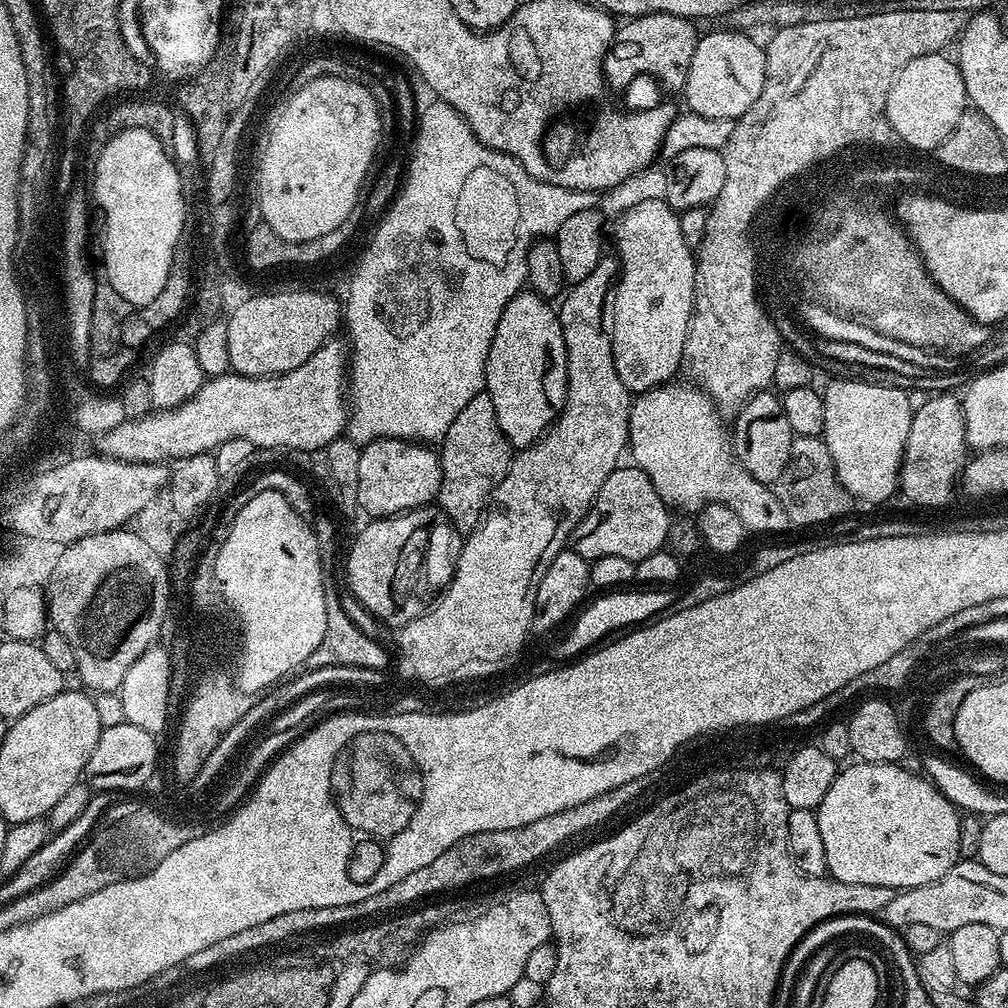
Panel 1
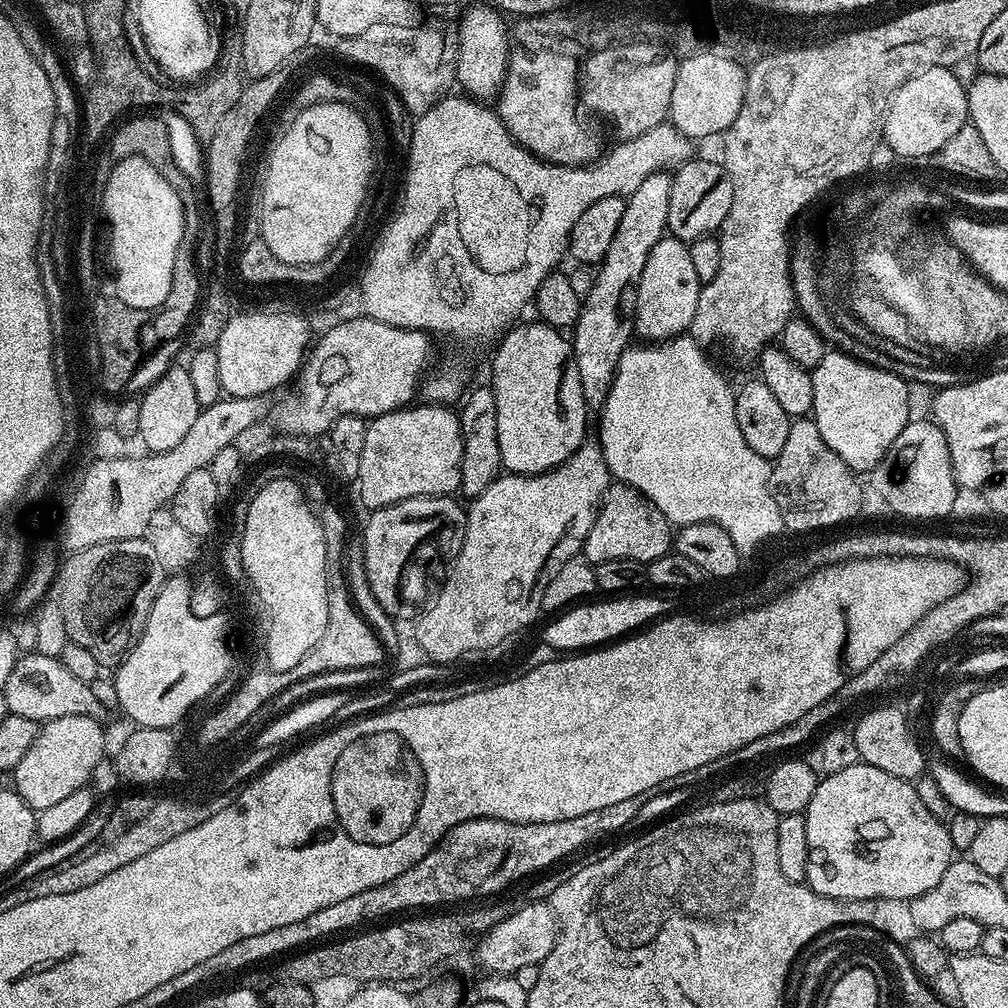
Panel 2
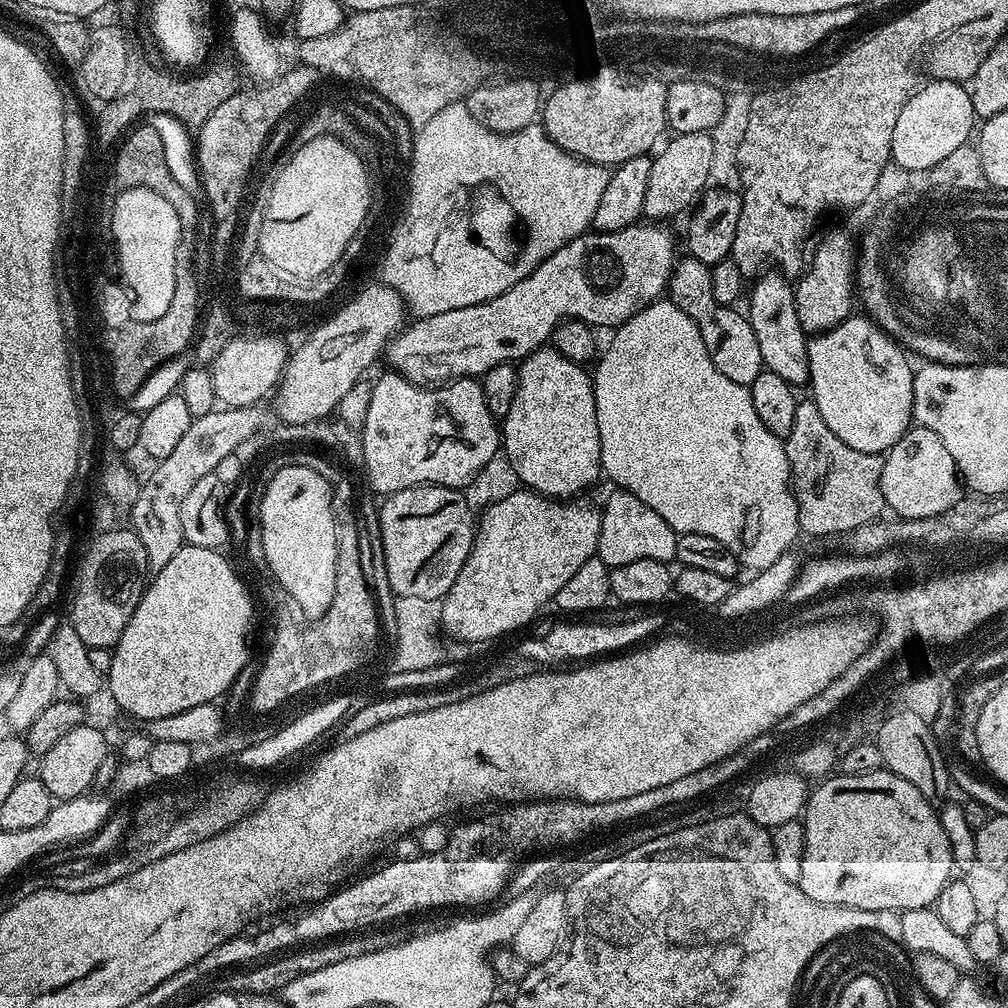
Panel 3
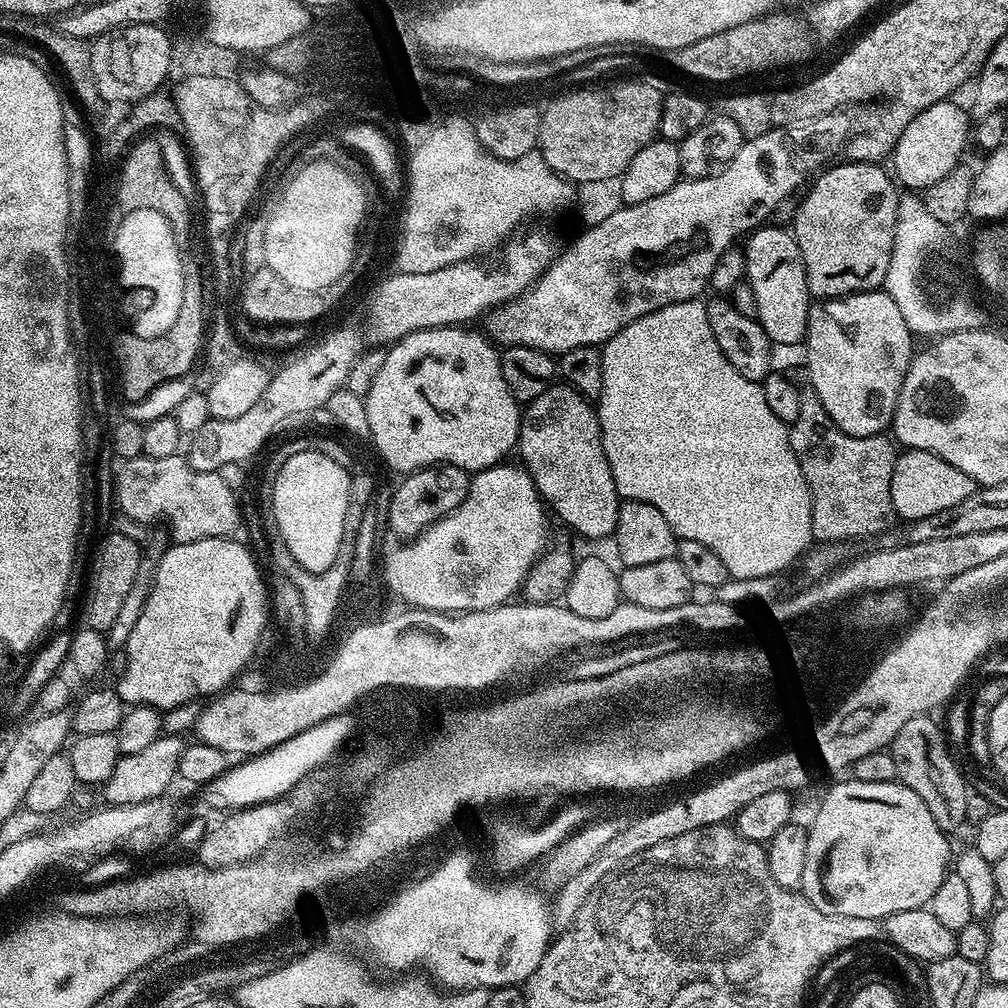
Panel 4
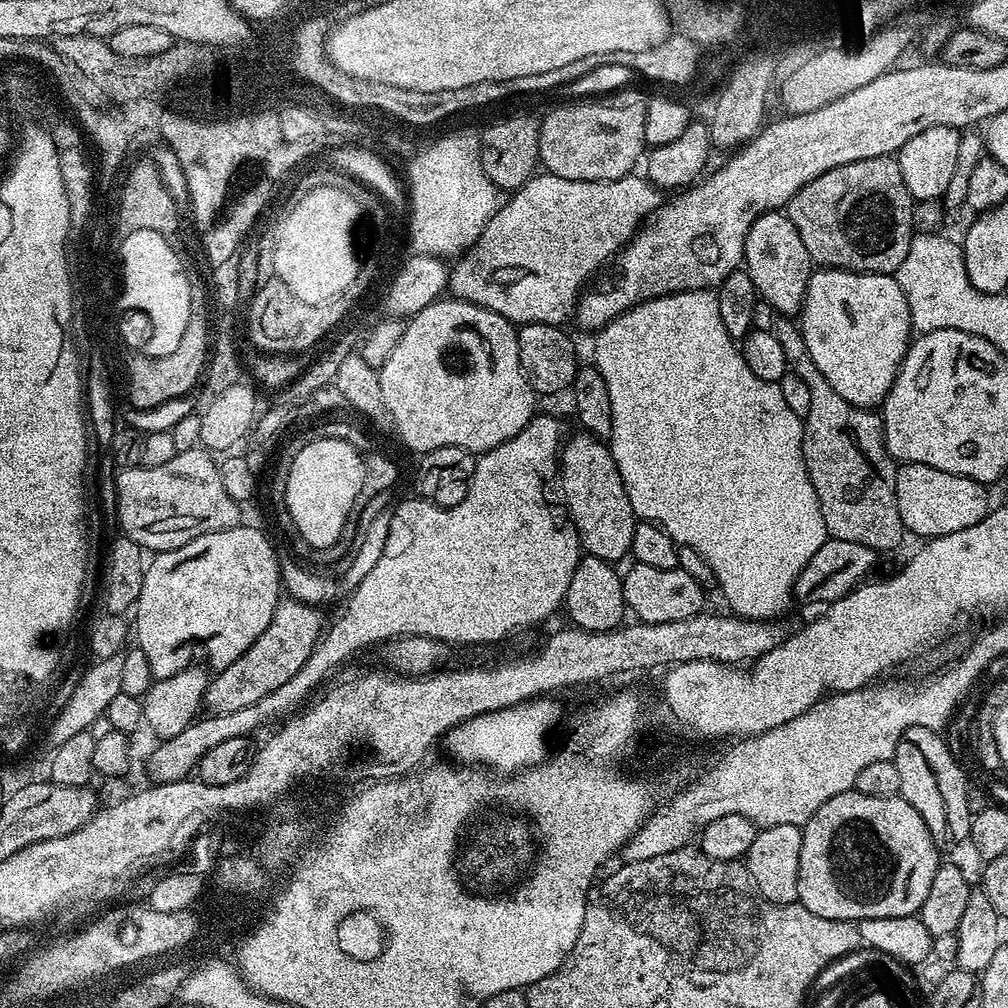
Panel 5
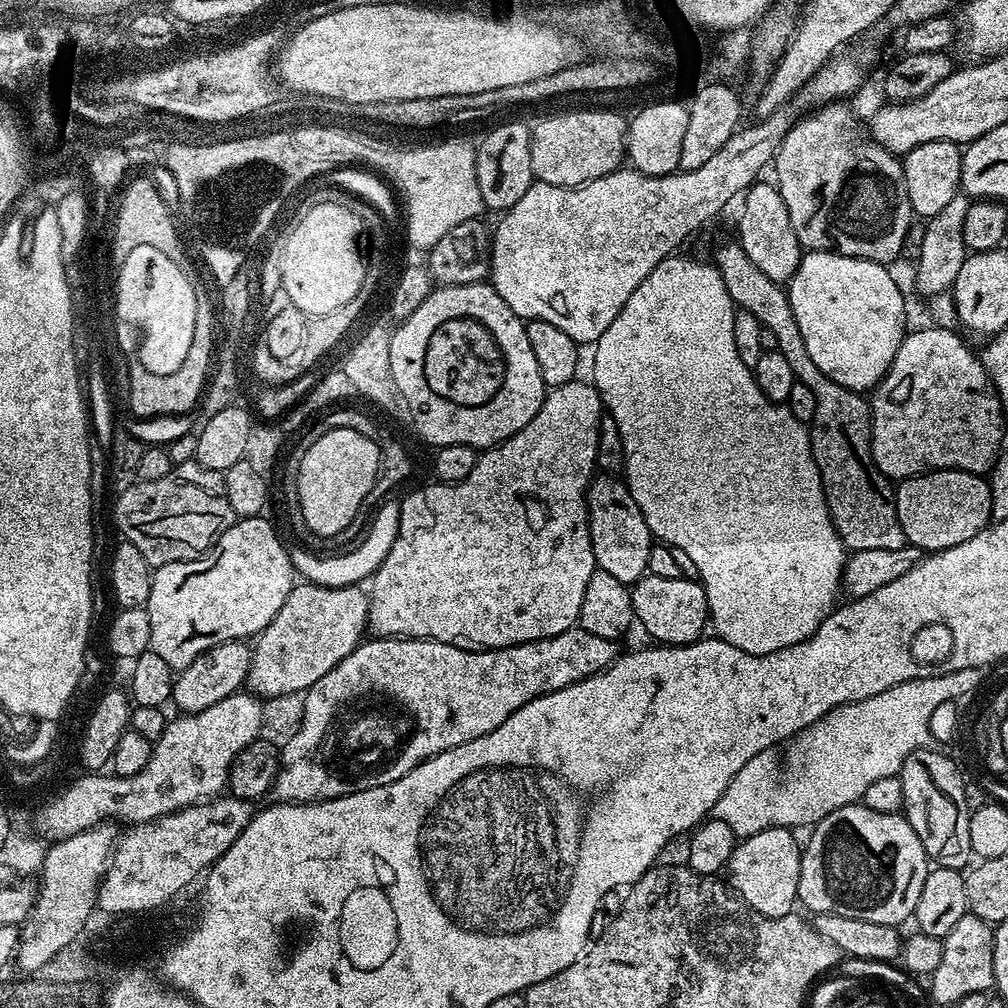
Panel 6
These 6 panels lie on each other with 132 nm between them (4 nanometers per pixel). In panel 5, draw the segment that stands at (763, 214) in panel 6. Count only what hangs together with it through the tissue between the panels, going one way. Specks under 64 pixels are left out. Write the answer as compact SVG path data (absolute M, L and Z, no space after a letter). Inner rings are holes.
M783 211L767 212L753 222L746 234L742 264L753 280L759 299L768 303L775 313L792 318L804 307L814 265L802 238L798 238L798 230L794 230L794 222Z

